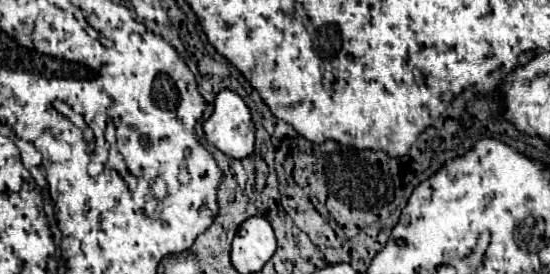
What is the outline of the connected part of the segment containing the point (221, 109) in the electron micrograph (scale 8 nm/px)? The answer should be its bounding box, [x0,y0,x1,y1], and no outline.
[203,90,255,160]

